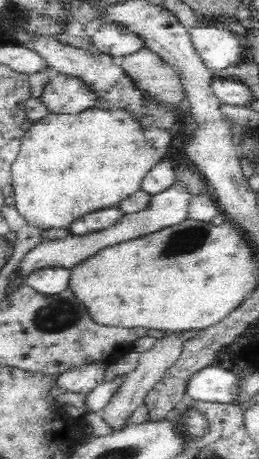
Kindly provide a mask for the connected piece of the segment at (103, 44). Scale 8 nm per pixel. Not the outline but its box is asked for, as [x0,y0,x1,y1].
[91,23,143,59]

